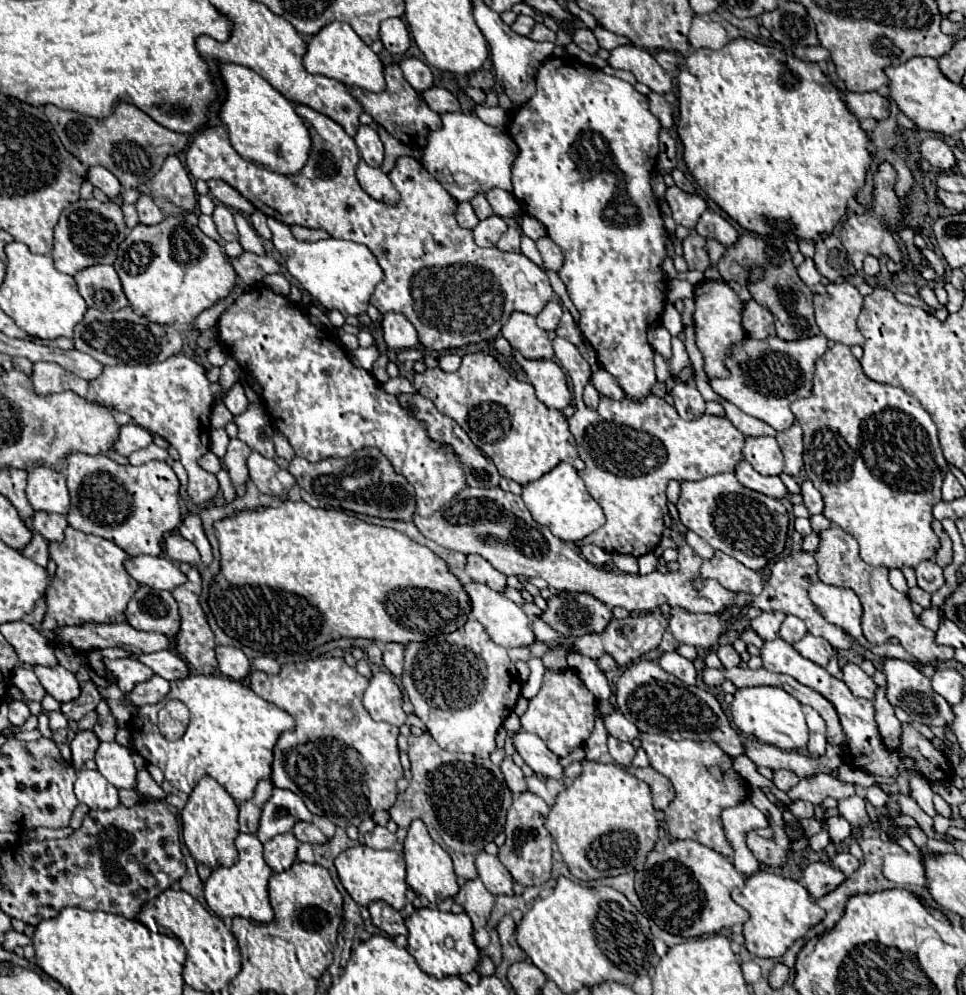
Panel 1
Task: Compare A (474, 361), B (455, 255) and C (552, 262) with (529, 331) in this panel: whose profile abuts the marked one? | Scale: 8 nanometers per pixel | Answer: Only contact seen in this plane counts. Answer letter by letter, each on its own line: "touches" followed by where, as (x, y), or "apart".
A: apart
B: touches (512, 313)
C: apart

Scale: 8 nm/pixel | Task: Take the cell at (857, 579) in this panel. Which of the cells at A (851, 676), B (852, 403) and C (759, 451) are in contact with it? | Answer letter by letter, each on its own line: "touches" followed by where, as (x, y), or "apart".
A: apart
B: touches (858, 548)
C: apart

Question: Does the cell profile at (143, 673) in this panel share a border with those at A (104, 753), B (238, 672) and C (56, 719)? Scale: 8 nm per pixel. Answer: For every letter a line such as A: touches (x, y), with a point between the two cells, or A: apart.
A: apart
B: apart
C: apart

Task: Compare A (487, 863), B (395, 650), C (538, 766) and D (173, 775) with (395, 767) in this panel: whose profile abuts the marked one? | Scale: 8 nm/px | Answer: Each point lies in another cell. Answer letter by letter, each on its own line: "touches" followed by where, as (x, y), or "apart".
A: apart
B: apart
C: apart
D: touches (282, 731)

